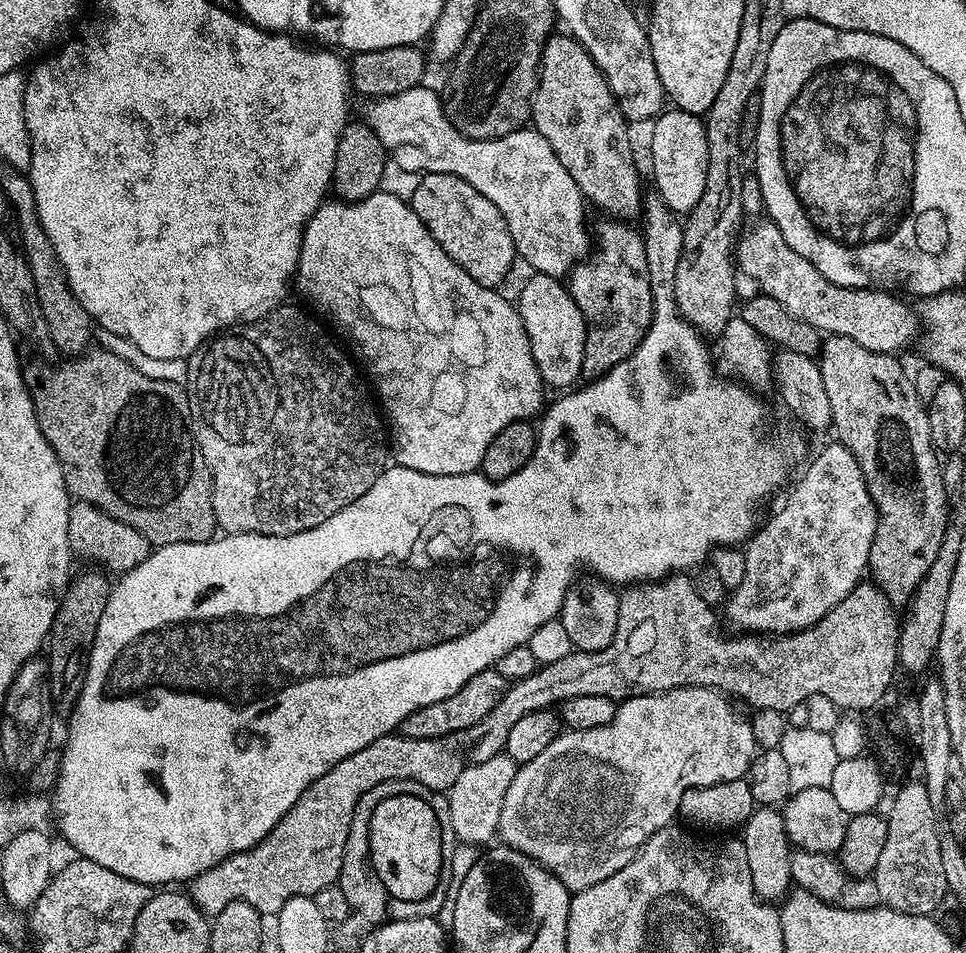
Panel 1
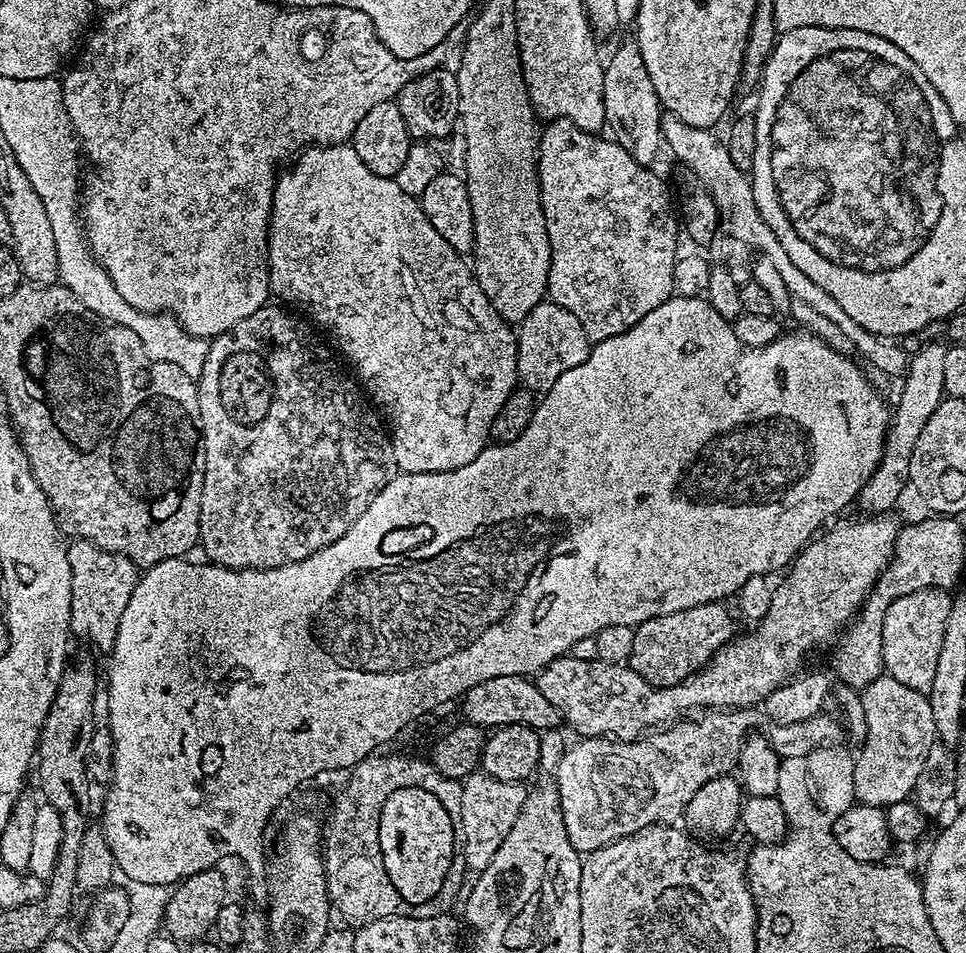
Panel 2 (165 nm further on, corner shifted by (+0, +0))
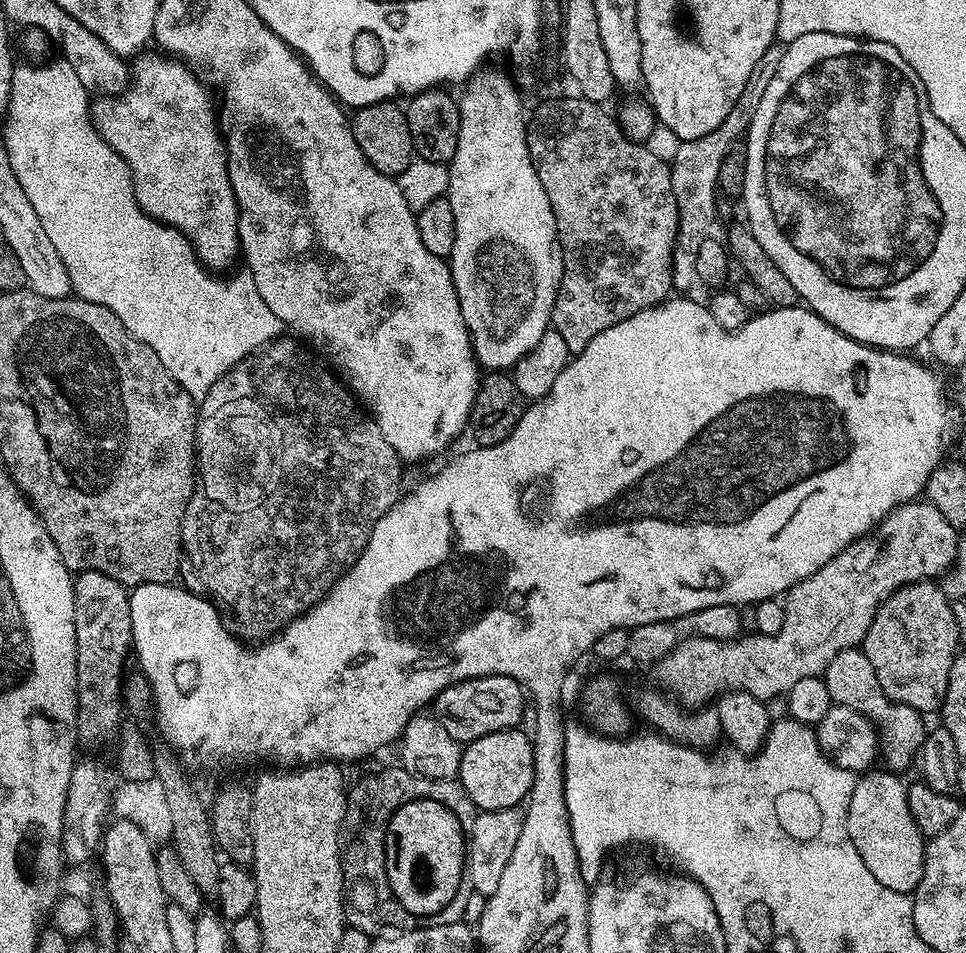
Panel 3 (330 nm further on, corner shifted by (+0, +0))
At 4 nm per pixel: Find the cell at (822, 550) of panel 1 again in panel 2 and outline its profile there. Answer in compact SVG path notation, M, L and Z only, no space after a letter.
M926 344L911 353L908 371L902 378L904 389L900 392L900 401L894 404L894 413L890 418L888 435L884 437L884 450L880 453L880 464L874 470L871 480L860 491L859 503L864 503L864 512L868 514L888 514L900 500L900 495L910 484L910 454L914 454L914 442L918 442L918 434L922 434L922 426L938 410L940 401L945 399L944 376L946 354L949 345Z

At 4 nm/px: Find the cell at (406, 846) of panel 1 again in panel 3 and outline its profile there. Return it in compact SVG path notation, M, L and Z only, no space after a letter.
M411 800L395 812L388 823L384 839L386 882L392 888L397 905L401 904L412 916L427 918L438 914L454 898L458 884L466 873L466 833L456 815L436 800Z

